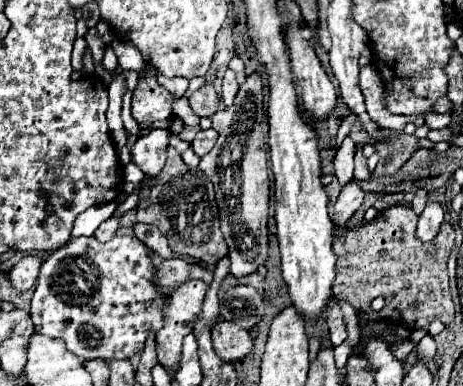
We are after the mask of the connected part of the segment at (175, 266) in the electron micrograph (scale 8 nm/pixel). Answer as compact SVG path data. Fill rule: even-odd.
M173 258L173 260L165 260L161 264L161 268L157 268L155 282L163 290L167 290L167 288L173 290L173 288L177 288L177 284L183 284L193 278L203 280L205 284L211 284L211 270L197 266L197 264L189 264L181 258Z

